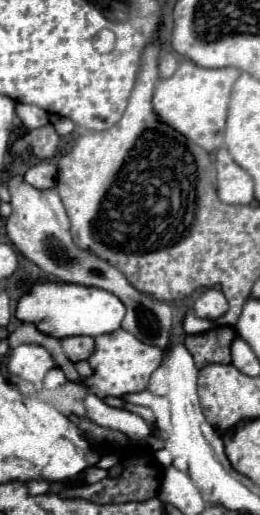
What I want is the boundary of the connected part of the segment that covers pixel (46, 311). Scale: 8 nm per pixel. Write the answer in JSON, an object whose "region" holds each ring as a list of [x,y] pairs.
{"region":[[[35,283],[27,295],[21,297],[17,305],[17,317],[27,323],[35,323],[43,333],[51,333],[53,337],[67,337],[67,335],[89,335],[97,337],[103,333],[111,333],[121,327],[125,317],[125,305],[109,291],[97,287],[83,287],[71,283]]]}

